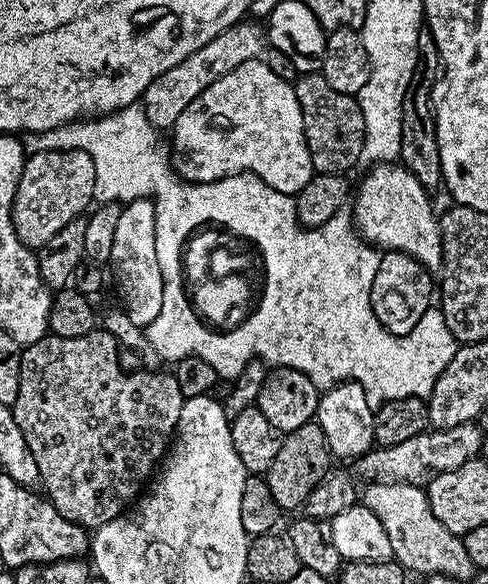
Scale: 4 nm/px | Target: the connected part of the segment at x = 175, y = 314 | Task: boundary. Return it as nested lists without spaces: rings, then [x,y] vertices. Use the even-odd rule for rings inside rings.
[[[132,105],[129,107],[122,107],[120,111],[113,111],[109,115],[100,115],[98,117],[87,117],[82,121],[76,121],[73,123],[66,123],[65,125],[61,125],[57,129],[53,129],[52,131],[41,131],[35,134],[32,134],[29,139],[29,147],[31,151],[77,151],[81,150],[85,153],[89,153],[89,157],[93,157],[93,165],[95,166],[95,198],[94,202],[96,204],[100,203],[118,203],[120,205],[126,205],[128,203],[132,203],[134,199],[141,199],[144,197],[153,197],[153,202],[155,205],[155,240],[157,241],[157,261],[159,262],[159,271],[163,274],[163,288],[165,289],[165,301],[161,301],[161,313],[157,313],[157,321],[153,321],[147,328],[145,329],[147,332],[147,340],[153,345],[153,349],[158,353],[160,360],[167,361],[167,359],[171,359],[170,361],[178,361],[180,359],[184,359],[187,355],[196,355],[197,357],[201,357],[205,361],[209,361],[209,365],[213,365],[213,369],[217,374],[219,374],[220,380],[230,381],[235,379],[241,373],[241,369],[245,369],[245,365],[251,359],[261,359],[264,363],[270,365],[272,368],[277,367],[292,367],[293,369],[297,369],[301,373],[305,373],[305,377],[309,377],[309,381],[313,381],[313,385],[320,389],[331,388],[336,384],[343,383],[345,381],[353,381],[357,382],[361,387],[363,387],[363,391],[365,391],[367,402],[369,402],[369,407],[372,409],[378,410],[380,405],[383,403],[387,403],[389,400],[397,400],[397,399],[407,399],[410,396],[417,396],[419,398],[430,398],[432,393],[433,385],[436,384],[437,377],[441,375],[444,371],[445,366],[453,359],[455,356],[455,352],[457,350],[457,344],[455,342],[455,338],[453,337],[453,333],[449,333],[449,325],[445,325],[445,317],[443,316],[442,310],[439,309],[429,309],[425,314],[421,317],[421,321],[417,321],[417,325],[408,335],[390,335],[388,331],[381,325],[381,321],[377,321],[377,317],[373,313],[373,309],[371,308],[371,286],[373,285],[373,277],[377,273],[377,269],[379,268],[379,261],[381,258],[380,252],[376,250],[372,244],[368,243],[366,239],[363,238],[362,235],[359,234],[352,216],[348,214],[346,210],[338,211],[336,215],[333,217],[329,217],[329,221],[325,221],[325,225],[321,225],[320,227],[304,227],[300,224],[299,218],[297,217],[297,213],[295,212],[295,196],[294,195],[286,195],[285,193],[281,193],[277,189],[273,189],[269,186],[265,181],[261,181],[261,177],[257,177],[256,175],[252,175],[250,173],[244,173],[242,175],[226,175],[223,179],[218,179],[217,181],[213,181],[212,183],[189,183],[184,181],[177,174],[174,166],[173,166],[173,151],[169,146],[168,140],[167,143],[163,139],[159,139],[159,135],[161,135],[160,128],[155,127],[150,121],[149,117],[143,111],[142,106]]]

